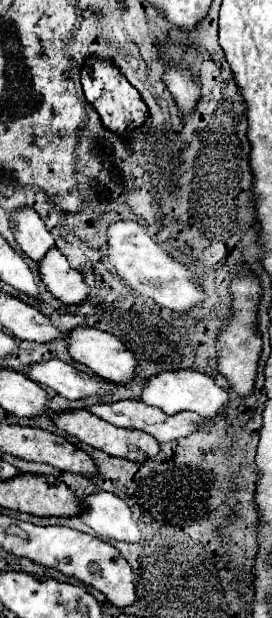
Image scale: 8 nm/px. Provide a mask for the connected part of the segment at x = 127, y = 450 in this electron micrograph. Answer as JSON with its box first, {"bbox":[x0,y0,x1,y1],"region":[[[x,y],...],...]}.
{"bbox":[52,410,158,462],"region":[[[64,410],[64,412],[58,412],[52,416],[54,424],[64,430],[66,434],[70,436],[76,436],[78,440],[82,440],[84,444],[90,444],[110,456],[122,456],[122,458],[128,458],[128,460],[136,460],[136,462],[142,462],[146,458],[152,458],[158,454],[158,442],[148,436],[146,432],[140,432],[140,430],[132,430],[132,428],[118,428],[118,426],[112,426],[110,422],[102,420],[102,418],[96,418],[92,416],[88,410]]]}

